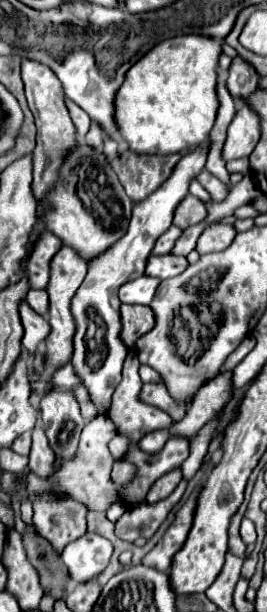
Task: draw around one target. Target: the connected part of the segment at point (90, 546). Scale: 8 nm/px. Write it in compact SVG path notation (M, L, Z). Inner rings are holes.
M84 533L62 551L62 561L74 583L90 581L102 573L112 555L112 543L96 533Z

